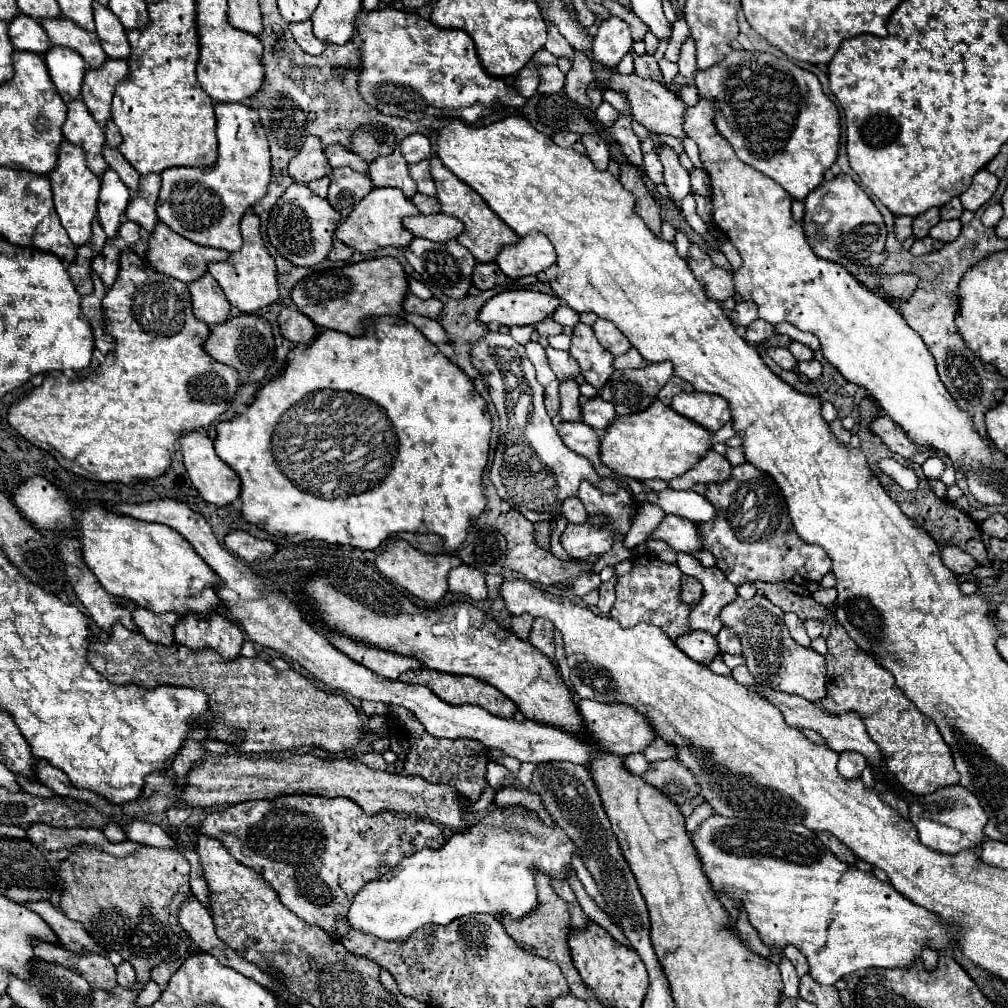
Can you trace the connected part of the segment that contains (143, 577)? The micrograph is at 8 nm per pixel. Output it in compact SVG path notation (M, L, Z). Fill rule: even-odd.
M101 506L81 510L81 528L85 562L101 586L113 596L127 598L139 608L157 614L209 614L221 608L221 598L217 596L217 586L221 580L209 564L193 552L191 544L181 540L181 534L173 532L173 528L137 522L129 516L117 516Z

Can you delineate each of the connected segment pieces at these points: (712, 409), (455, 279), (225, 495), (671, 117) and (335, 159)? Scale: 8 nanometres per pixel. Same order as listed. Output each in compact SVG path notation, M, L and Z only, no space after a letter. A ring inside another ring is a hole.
M691 392L691 394L681 394L675 396L671 402L671 408L697 422L699 426L703 426L709 432L719 430L723 424L727 424L731 420L731 412L729 412L729 404L725 404L725 400L721 400L719 396L707 396L707 394L699 394L699 392Z
M415 238L405 248L405 260L421 276L421 282L427 288L439 290L441 294L445 294L449 298L465 298L467 296L467 290L471 286L471 274L473 274L473 268L477 264L473 260L473 254L467 248L463 248L457 240L437 244L437 242L425 240L425 238Z
M203 430L183 434L179 438L179 444L181 444L181 452L183 452L183 464L187 468L191 484L199 490L199 494L203 496L205 502L211 502L215 506L227 506L239 498L239 490L241 490L239 476L235 476L235 472L215 454L213 442Z
M611 70L611 72L613 72L613 80L609 82L609 86L613 90L621 90L627 96L627 100L631 104L631 110L633 110L633 116L641 126L645 126L653 134L667 134L667 136L675 136L675 138L685 138L687 136L685 130L683 130L683 116L685 116L687 104L681 98L677 98L665 86L661 86L653 80L645 80L637 74L621 76L621 74L617 74L617 70Z
M331 144L325 146L325 156L331 164L331 168L341 168L341 166L349 166L357 172L367 172L367 166L361 158L357 158L357 154L353 154L351 150L347 150L343 144Z

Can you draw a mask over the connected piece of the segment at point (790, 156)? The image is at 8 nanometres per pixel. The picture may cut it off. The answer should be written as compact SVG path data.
M731 50L721 62L707 70L695 72L695 86L701 100L715 104L715 128L733 146L737 156L781 184L791 198L805 200L805 196L823 182L823 174L837 160L839 148L839 112L837 106L823 94L817 76L795 66L787 58L777 58L765 52Z

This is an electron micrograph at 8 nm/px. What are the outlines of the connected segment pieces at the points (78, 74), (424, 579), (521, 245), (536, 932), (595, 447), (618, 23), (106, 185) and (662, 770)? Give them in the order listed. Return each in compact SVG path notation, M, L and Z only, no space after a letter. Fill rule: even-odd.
M51 46L45 54L43 60L47 64L49 76L63 98L63 102L71 102L79 98L81 92L81 82L85 76L85 60L77 56L77 52L61 46Z
M387 540L385 542L385 550L381 554L377 554L375 558L375 566L379 568L379 572L399 584L401 588L405 588L407 592L411 592L413 596L417 596L423 602L439 602L445 592L447 592L447 574L451 568L459 566L461 560L457 556L449 556L449 554L439 554L439 556L427 556L419 550L415 550L409 542L405 540Z
M529 232L525 238L519 238L517 244L503 246L495 258L495 264L509 276L527 276L539 274L551 264L555 264L555 248L541 232Z
M537 876L537 890L539 890L539 896L541 896L541 908L537 908L537 912L531 912L529 916L525 916L525 920L505 920L505 916L501 916L499 920L503 922L507 934L515 940L515 944L519 944L523 950L535 954L535 956L541 956L541 958L547 958L555 964L559 964L563 976L567 978L567 984L569 984L569 990L571 994L575 994L577 998L585 1000L587 998L587 988L579 976L579 972L575 970L573 966L573 960L571 960L571 950L569 950L569 944L567 944L567 936L571 932L571 924L569 924L569 906L563 898L559 898L553 888L551 888L551 880L547 876Z
M561 422L557 426L557 432L567 448L585 456L593 464L593 468L597 470L599 476L615 476L617 478L617 474L611 472L599 460L599 434L593 432L593 428L589 428L583 422Z
M613 16L599 26L597 36L593 38L593 58L607 68L617 68L631 46L633 38L629 24Z
M107 168L101 176L101 190L97 200L97 218L103 226L107 238L113 238L117 234L117 228L123 222L125 208L129 204L129 190L121 180L117 180L117 172Z
M669 758L663 762L655 762L643 776L657 790L667 794L679 806L699 794L699 782L689 768L683 766L681 760Z

